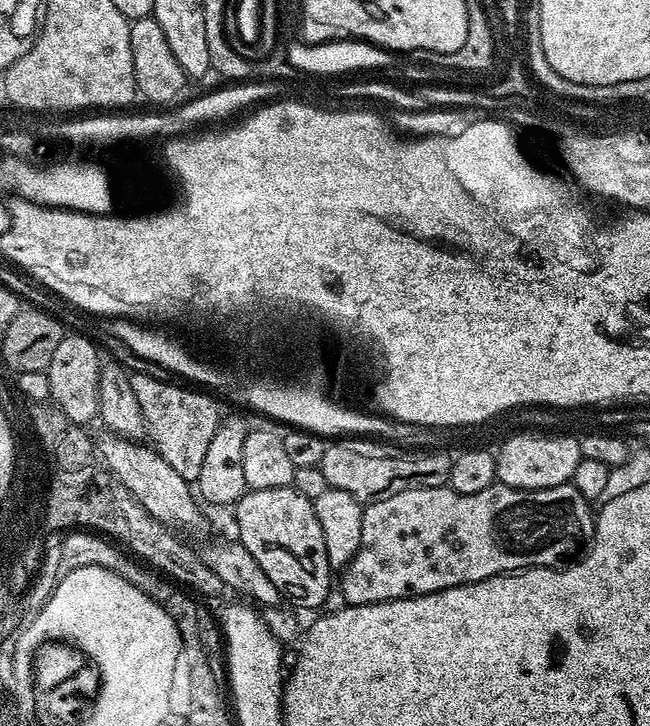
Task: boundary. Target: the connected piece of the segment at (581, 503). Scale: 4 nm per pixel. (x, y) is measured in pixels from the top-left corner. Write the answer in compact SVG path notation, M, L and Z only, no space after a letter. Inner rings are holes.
M493 482L486 490L478 490L478 494L458 494L447 486L402 490L373 500L364 508L360 549L343 569L341 576L344 577L341 580L339 577L338 592L340 588L349 605L377 604L425 596L491 576L519 572L522 568L551 568L575 557L595 532L593 505L570 482L538 490L511 488Z

